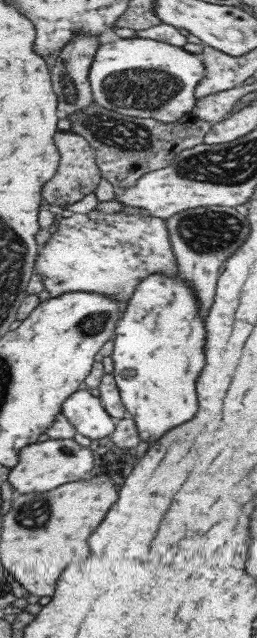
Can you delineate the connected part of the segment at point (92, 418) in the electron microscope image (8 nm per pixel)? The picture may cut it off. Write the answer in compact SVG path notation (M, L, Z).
M88 389L70 394L61 403L60 414L68 419L78 434L90 440L100 439L103 443L106 443L116 423L102 408L99 398L88 393Z

